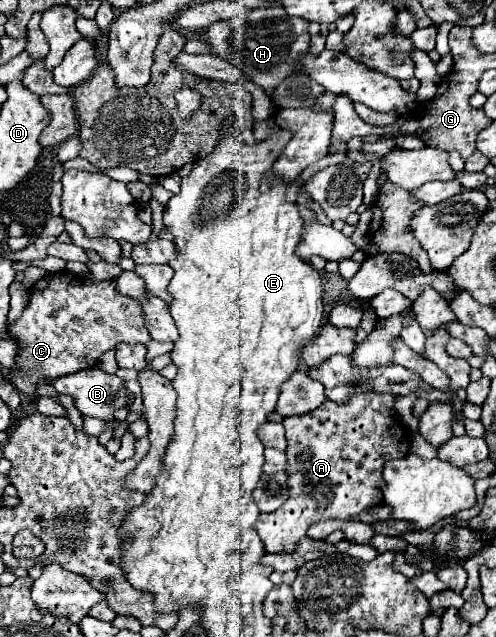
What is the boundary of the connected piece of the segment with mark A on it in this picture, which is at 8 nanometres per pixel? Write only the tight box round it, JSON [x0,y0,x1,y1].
[255,391,409,553]

